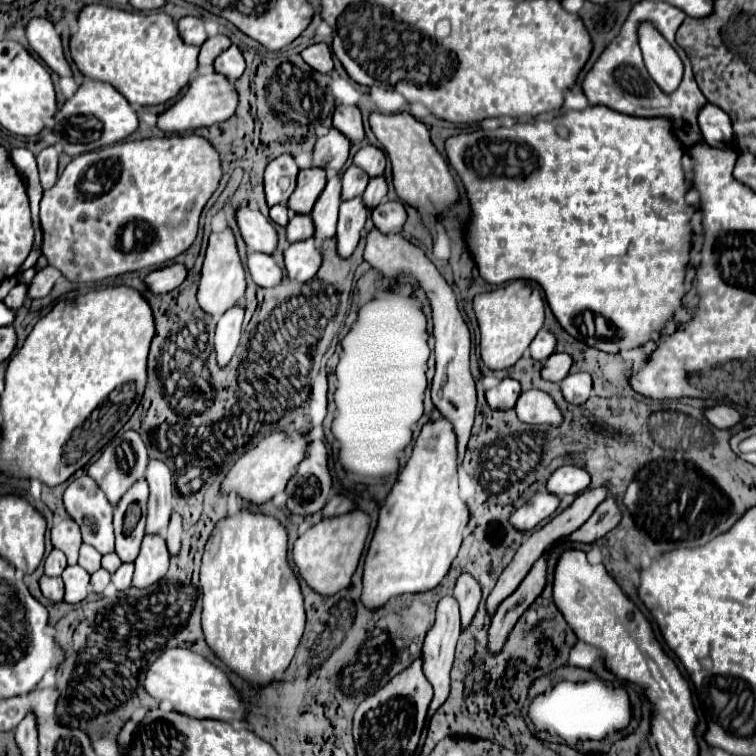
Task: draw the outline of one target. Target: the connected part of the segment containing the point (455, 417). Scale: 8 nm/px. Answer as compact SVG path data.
M372 229L366 239L364 259L376 271L380 271L386 279L398 281L400 277L414 277L420 289L426 293L426 299L432 307L432 333L436 339L436 347L434 347L436 373L432 379L432 403L440 411L440 415L452 423L456 441L458 441L456 443L458 453L460 453L460 459L464 459L464 449L466 449L470 429L474 423L476 389L474 389L474 379L470 375L470 331L458 311L456 295L452 287L444 281L444 277L438 273L438 269L432 265L432 261L424 255L424 251L414 247L400 235L386 237L378 229Z

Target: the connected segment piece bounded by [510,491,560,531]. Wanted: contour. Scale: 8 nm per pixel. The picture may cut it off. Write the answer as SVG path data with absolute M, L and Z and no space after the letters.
M548 491L536 493L526 505L522 505L518 511L510 515L510 523L520 531L532 529L540 521L550 517L558 505L560 505L560 497L556 497L556 493L548 493Z

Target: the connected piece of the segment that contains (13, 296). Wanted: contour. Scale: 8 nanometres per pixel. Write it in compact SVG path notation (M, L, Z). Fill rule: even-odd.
M20 281L20 283L16 283L14 289L6 295L4 303L6 303L6 305L12 305L12 309L18 309L18 307L24 305L24 299L26 299L26 283Z

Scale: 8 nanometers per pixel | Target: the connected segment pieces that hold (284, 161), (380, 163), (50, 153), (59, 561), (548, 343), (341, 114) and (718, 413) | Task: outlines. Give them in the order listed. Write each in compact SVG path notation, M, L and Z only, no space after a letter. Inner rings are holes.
M280 155L268 163L264 173L264 189L268 205L278 205L288 201L292 191L296 189L296 175L298 167L290 155Z
M364 145L354 155L354 165L360 167L364 173L368 173L370 179L380 177L384 173L384 167L386 167L386 157L378 147Z
M46 147L36 157L38 171L40 171L40 183L42 189L50 189L56 183L56 171L58 171L58 151L54 147Z
M52 549L50 555L48 555L46 561L44 561L44 573L46 573L48 577L60 577L62 571L64 571L64 567L66 567L66 557L64 557L64 553Z
M542 327L540 333L534 337L530 349L528 349L530 357L536 361L546 361L546 357L550 357L554 353L554 345L556 345L554 335L546 327Z
M338 105L332 117L332 125L352 141L352 145L360 143L364 139L364 125L362 125L362 115L356 107L344 107Z
M718 405L712 409L706 409L704 415L708 417L708 421L720 429L732 429L736 425L742 423L742 415L738 411L734 411L728 405Z

